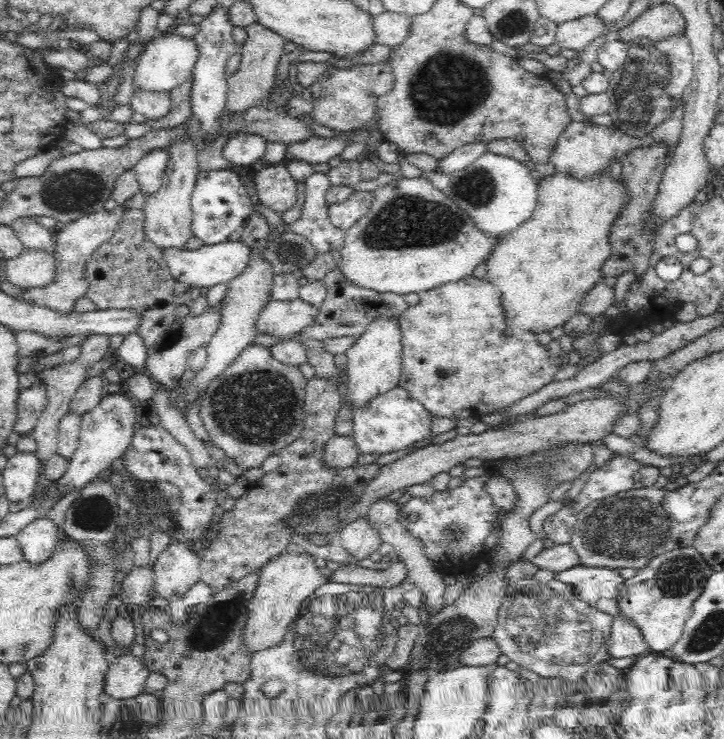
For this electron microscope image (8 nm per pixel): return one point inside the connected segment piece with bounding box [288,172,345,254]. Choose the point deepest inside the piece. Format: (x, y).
(314, 224)

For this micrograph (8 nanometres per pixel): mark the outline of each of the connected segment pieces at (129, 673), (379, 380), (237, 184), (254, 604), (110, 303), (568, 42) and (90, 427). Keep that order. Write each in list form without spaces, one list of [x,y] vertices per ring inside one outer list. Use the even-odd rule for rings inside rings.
[[[117,655],[110,659],[104,692],[111,699],[136,698],[144,693],[150,674],[142,657]]]
[[[382,315],[370,321],[370,324],[357,336],[356,342],[345,352],[348,358],[347,375],[344,377],[344,384],[348,386],[348,398],[354,404],[354,410],[358,406],[368,404],[373,396],[388,392],[398,387],[402,370],[402,327],[400,319],[395,315]]]
[[[232,167],[218,171],[201,171],[191,199],[193,220],[191,229],[206,245],[241,240],[244,225],[255,212],[250,194],[238,171]]]
[[[291,548],[272,557],[259,568],[256,588],[248,604],[249,614],[245,630],[245,646],[250,652],[274,648],[285,640],[287,629],[302,611],[302,604],[327,582],[318,571],[315,558],[307,551]]]
[[[128,210],[114,236],[88,258],[85,296],[98,310],[131,310],[139,318],[133,333],[142,339],[148,349],[172,324],[178,304],[174,296],[176,280],[167,271],[160,248],[150,242],[144,228],[146,215],[140,210]]]
[[[588,15],[557,25],[556,42],[560,48],[566,50],[582,50],[599,34],[606,30],[606,23],[598,15]]]
[[[124,390],[118,393],[106,393],[98,404],[81,416],[79,445],[69,458],[68,470],[60,478],[60,491],[64,496],[71,490],[84,488],[100,472],[110,467],[116,458],[130,446],[136,426],[137,411],[131,396]]]

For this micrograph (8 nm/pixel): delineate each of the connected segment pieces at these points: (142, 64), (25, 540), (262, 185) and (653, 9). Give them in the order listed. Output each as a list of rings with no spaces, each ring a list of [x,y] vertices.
[[[165,33],[156,37],[140,57],[134,76],[134,87],[149,91],[171,91],[191,78],[198,60],[198,45],[194,37]]]
[[[46,516],[27,524],[15,537],[24,559],[37,563],[46,560],[55,551],[62,535],[56,522]]]
[[[284,163],[270,165],[254,173],[254,190],[260,205],[274,212],[284,213],[294,208],[297,200],[297,183],[288,173]]]
[[[668,3],[650,4],[650,6],[629,25],[617,31],[620,42],[630,43],[634,40],[659,41],[668,35],[685,30],[685,20],[680,11]]]

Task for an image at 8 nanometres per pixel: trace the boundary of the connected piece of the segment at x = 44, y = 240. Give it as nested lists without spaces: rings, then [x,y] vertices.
[[[22,217],[11,224],[18,238],[24,243],[25,248],[36,248],[42,251],[54,252],[55,231],[47,229],[34,217]]]

